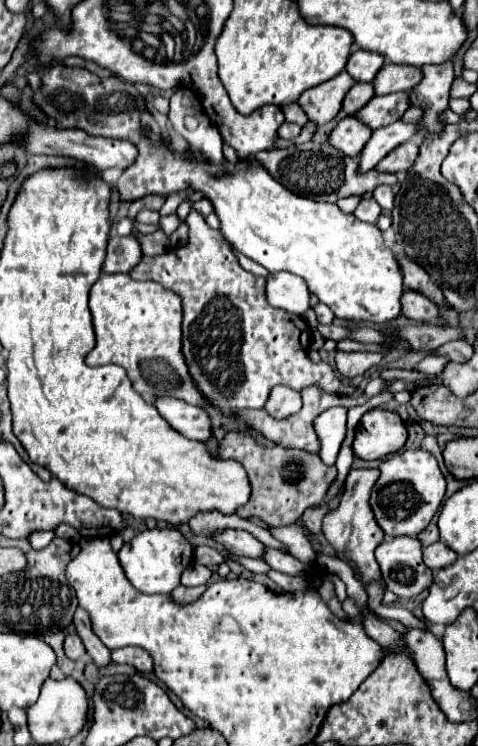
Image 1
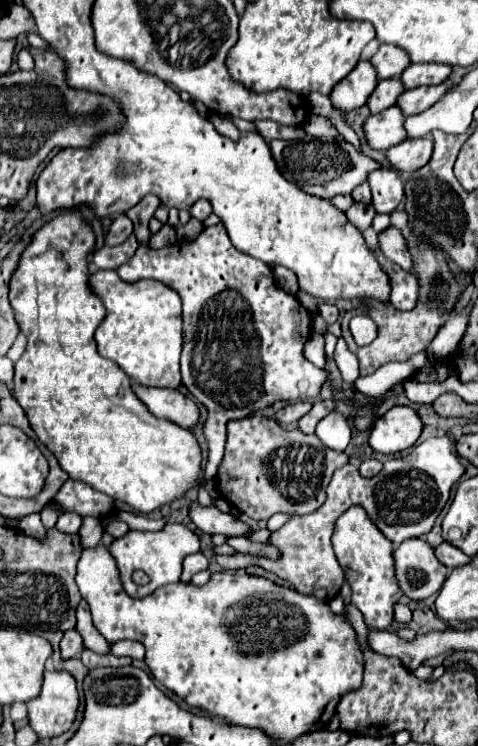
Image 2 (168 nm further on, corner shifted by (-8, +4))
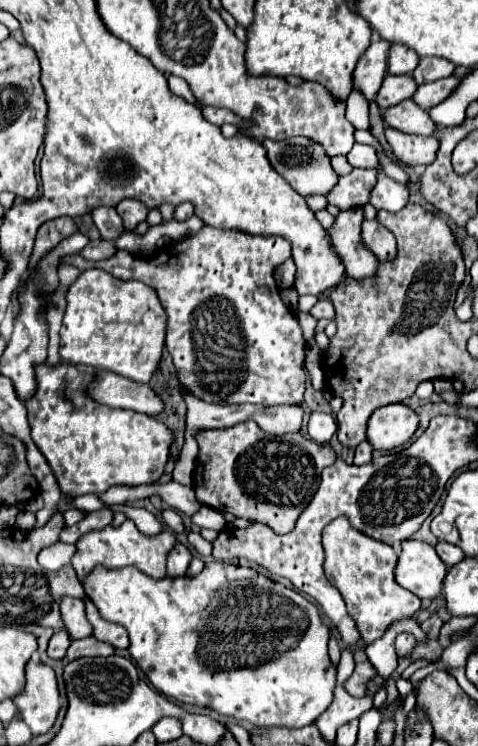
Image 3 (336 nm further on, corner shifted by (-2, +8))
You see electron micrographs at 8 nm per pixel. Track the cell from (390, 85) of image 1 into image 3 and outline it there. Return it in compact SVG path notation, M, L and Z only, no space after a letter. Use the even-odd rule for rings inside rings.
M423 58L419 68L413 70L413 78L417 80L417 84L425 84L425 82L433 82L433 80L441 80L451 76L455 70L453 64L449 64L449 60L441 60L441 58Z

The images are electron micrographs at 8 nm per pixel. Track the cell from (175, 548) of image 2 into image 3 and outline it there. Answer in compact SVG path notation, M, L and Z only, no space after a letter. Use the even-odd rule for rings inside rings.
M125 520L121 526L105 526L101 530L91 530L83 534L77 540L77 552L71 558L71 564L77 572L77 578L83 580L95 566L105 566L105 568L123 568L123 566L137 566L141 572L145 572L151 578L165 578L165 560L171 548L175 546L177 538L173 536L171 530L161 532L161 536L145 536L137 530L133 520Z

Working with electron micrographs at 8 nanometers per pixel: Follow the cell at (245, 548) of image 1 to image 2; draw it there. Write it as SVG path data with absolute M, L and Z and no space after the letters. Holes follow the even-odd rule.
M193 504L191 510L189 510L189 518L195 522L197 528L207 532L209 536L223 534L227 538L235 538L235 536L245 536L247 538L253 532L249 524L241 522L239 518L233 518L231 514L223 514L213 506L203 508L199 504Z

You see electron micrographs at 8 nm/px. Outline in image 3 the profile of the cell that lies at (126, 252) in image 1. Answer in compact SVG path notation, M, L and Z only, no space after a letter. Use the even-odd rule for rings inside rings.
M91 240L79 254L85 258L85 260L91 260L91 262L99 262L99 260L105 260L113 254L115 246L113 242L109 240Z

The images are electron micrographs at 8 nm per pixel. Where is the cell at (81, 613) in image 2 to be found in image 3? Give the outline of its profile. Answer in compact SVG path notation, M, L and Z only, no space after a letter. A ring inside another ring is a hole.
M61 598L61 618L65 624L65 630L69 632L71 640L85 638L93 634L93 628L89 628L89 622L85 620L85 602L79 598Z

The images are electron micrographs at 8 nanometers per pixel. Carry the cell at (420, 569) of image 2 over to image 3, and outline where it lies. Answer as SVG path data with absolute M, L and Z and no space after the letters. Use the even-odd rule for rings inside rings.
M407 540L395 570L397 584L421 600L435 600L441 594L447 566L427 542Z

